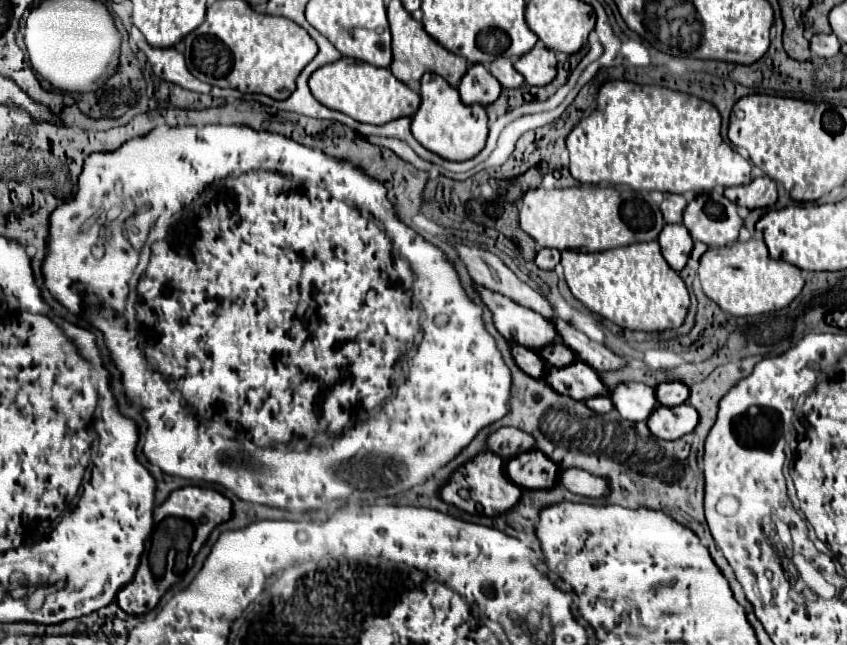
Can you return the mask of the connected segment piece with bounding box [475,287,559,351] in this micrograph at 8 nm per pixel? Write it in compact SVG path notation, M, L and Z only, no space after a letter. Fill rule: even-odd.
M475 287L481 293L483 303L491 309L495 327L501 335L505 335L511 343L541 351L545 345L553 345L559 341L557 327L551 319L541 317L533 309L527 309L505 295L493 293L489 289Z

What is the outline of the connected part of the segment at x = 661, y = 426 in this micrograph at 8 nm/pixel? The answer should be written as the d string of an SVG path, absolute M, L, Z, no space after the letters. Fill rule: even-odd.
M683 403L677 407L659 405L653 411L653 415L649 417L647 425L653 431L653 435L657 435L659 439L675 441L675 439L691 433L697 427L697 421L699 421L697 411L691 405Z

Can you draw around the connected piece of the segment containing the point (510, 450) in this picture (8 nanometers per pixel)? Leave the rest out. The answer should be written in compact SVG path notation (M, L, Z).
M503 427L489 437L489 449L503 459L511 459L519 453L535 449L535 437L513 427Z

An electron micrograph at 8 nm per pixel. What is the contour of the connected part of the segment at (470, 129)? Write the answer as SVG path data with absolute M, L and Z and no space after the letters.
M425 73L421 79L421 107L411 119L413 137L429 151L453 161L471 159L483 147L489 133L485 107L479 103L465 105L459 97L459 91L451 87L443 77L435 73Z

